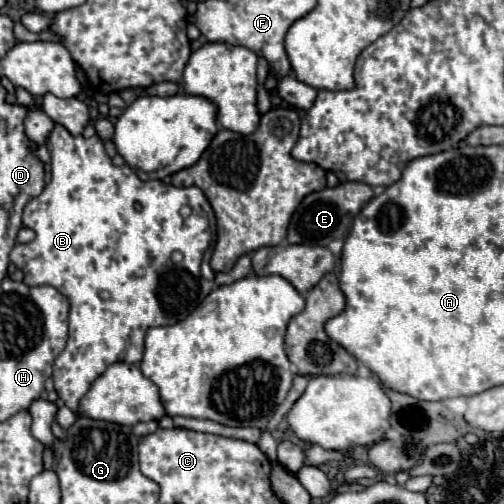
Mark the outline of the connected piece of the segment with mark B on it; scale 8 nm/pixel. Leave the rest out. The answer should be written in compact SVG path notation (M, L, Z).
M54 124L50 136L48 136L48 142L46 142L46 148L50 152L50 164L52 164L52 180L44 186L42 194L38 194L36 198L32 198L26 206L24 206L24 216L22 216L22 224L30 230L34 230L34 240L26 242L26 244L16 244L10 252L10 260L14 262L14 266L18 270L24 272L24 282L28 286L54 286L56 290L60 290L68 302L70 302L70 312L68 312L68 318L70 318L70 338L68 338L68 344L66 344L66 350L56 358L54 362L54 374L52 374L52 380L54 380L54 388L58 392L58 396L66 402L66 406L70 410L76 412L78 408L78 402L80 398L88 392L90 384L114 362L128 362L128 364L134 364L134 362L140 362L142 360L142 352L144 352L144 334L148 328L152 326L170 326L174 322L178 322L180 318L186 318L214 288L216 284L206 280L202 274L200 274L200 264L202 264L202 256L204 252L212 246L214 242L214 236L212 236L212 230L210 230L210 220L208 220L208 214L202 210L202 206L210 206L204 192L196 186L190 186L190 188L176 188L172 184L166 184L162 180L148 180L148 182L142 182L128 166L114 166L110 156L104 152L104 144L98 136L92 136L92 138L84 138L84 136L72 136L64 126L58 126Z

